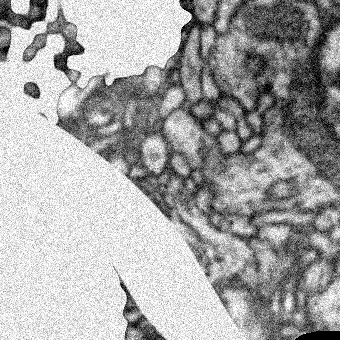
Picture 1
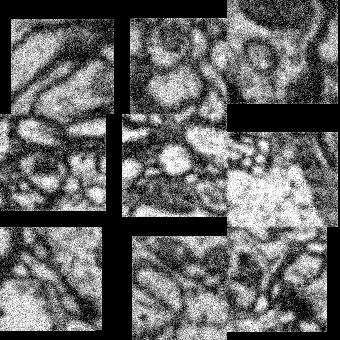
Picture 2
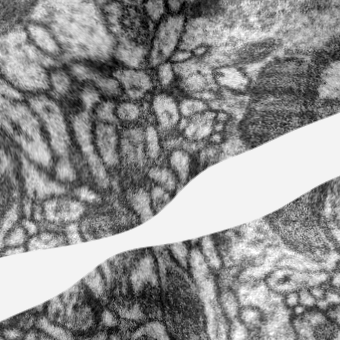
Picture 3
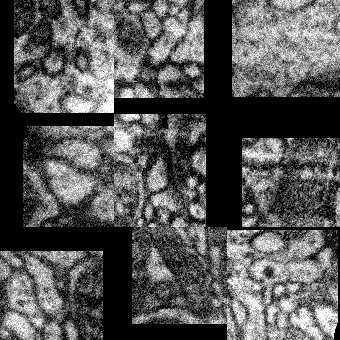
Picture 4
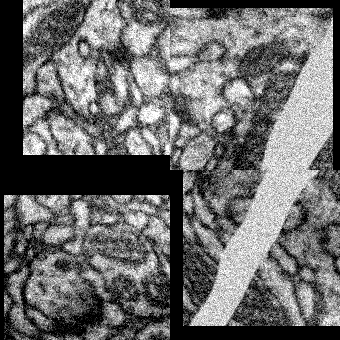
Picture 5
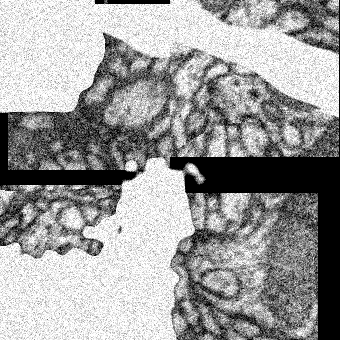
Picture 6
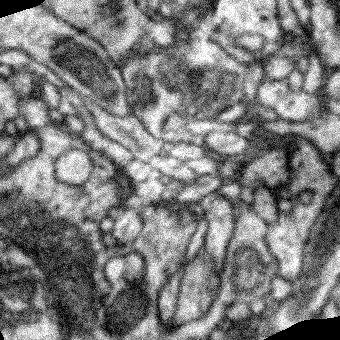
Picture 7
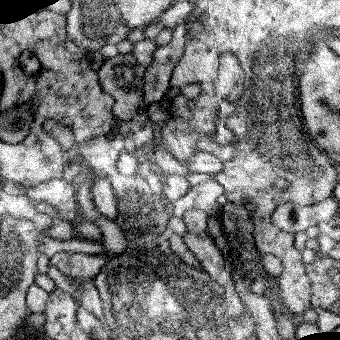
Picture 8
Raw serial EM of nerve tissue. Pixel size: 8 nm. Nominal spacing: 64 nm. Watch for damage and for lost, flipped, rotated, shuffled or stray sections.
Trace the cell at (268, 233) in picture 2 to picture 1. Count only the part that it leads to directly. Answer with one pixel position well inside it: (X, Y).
(282, 235)

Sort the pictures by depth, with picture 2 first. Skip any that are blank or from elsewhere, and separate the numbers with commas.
2, 1, 6, 7, 5, 3, 8, 4

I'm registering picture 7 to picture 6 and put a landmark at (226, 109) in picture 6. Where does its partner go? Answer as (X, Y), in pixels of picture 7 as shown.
(158, 211)

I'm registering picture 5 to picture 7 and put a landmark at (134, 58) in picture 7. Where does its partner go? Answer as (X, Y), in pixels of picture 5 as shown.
(157, 313)

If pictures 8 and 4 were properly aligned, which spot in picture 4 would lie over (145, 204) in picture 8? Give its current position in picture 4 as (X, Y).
(124, 185)

